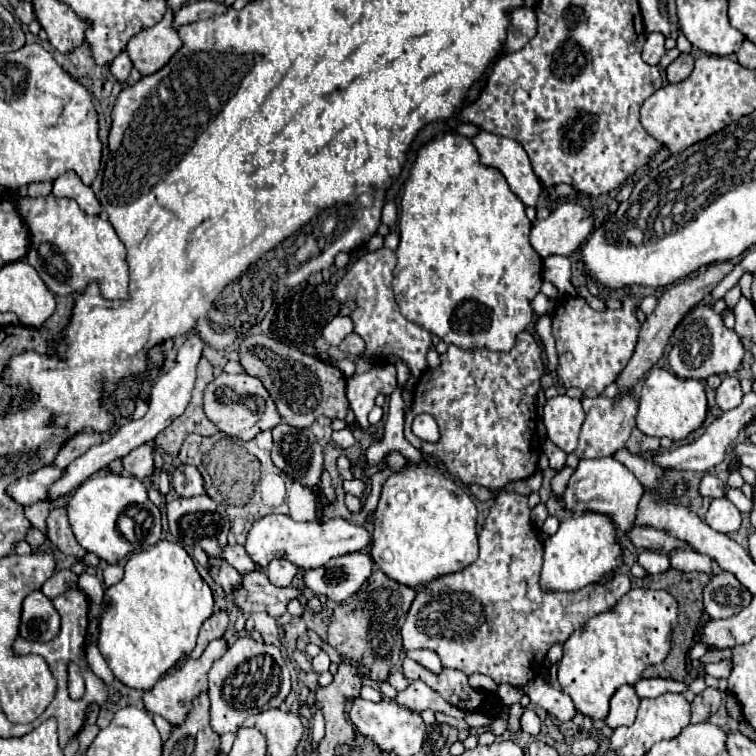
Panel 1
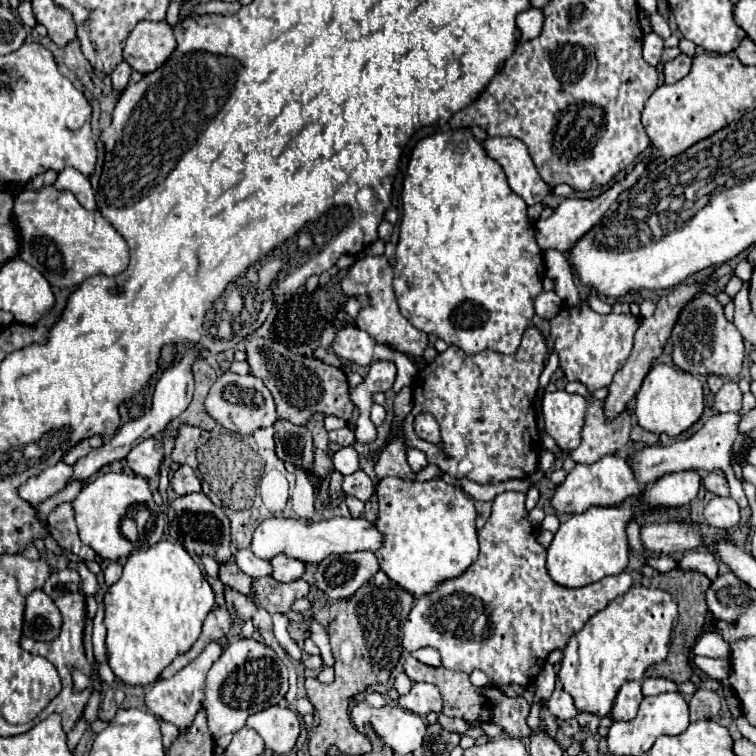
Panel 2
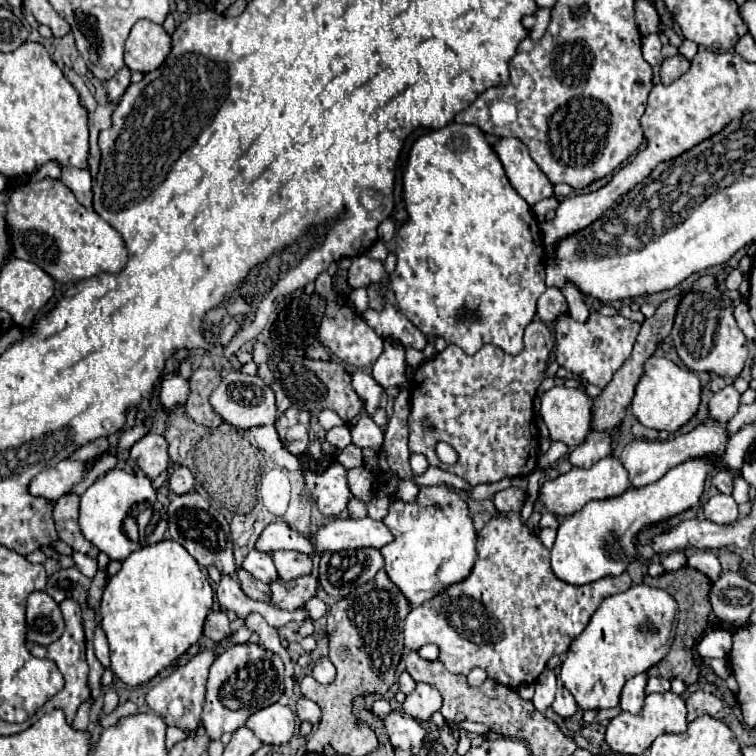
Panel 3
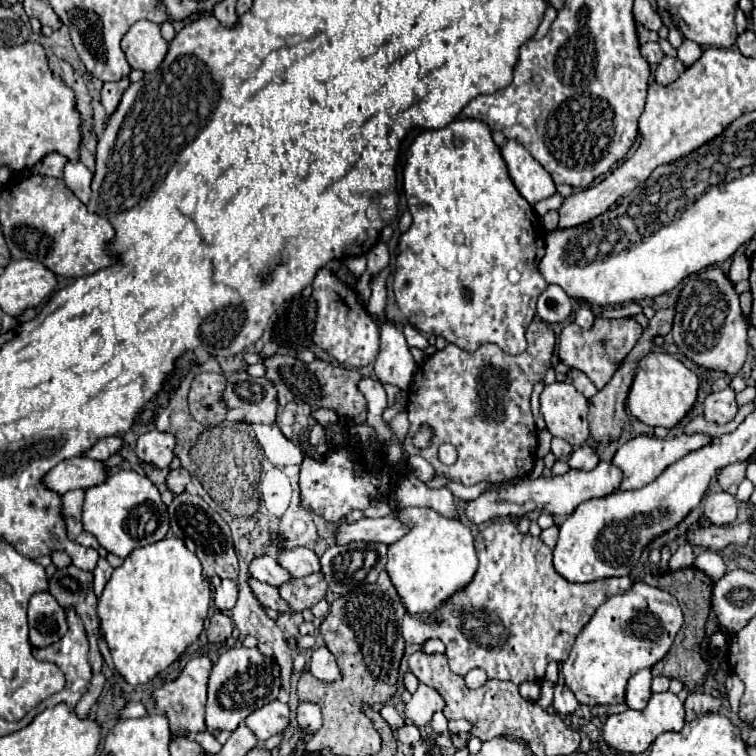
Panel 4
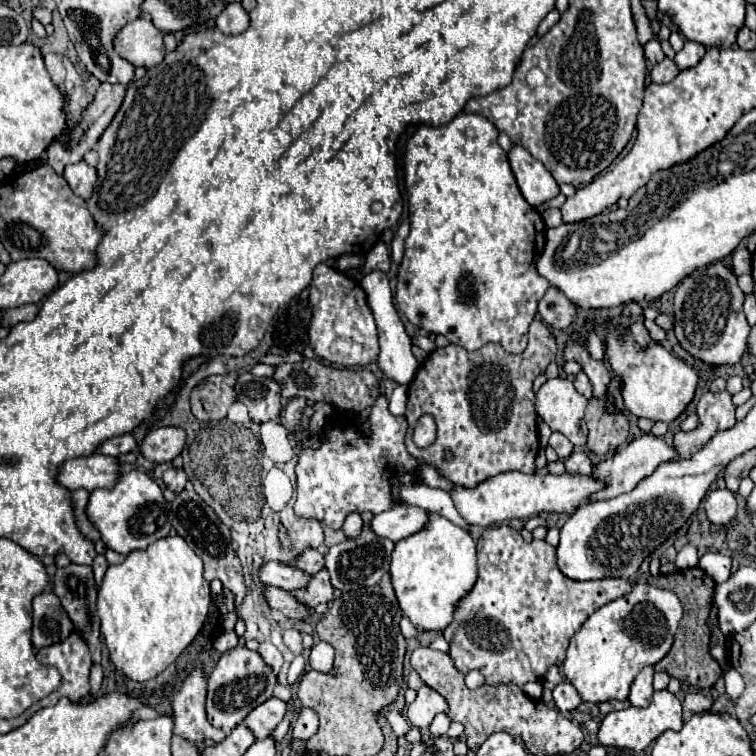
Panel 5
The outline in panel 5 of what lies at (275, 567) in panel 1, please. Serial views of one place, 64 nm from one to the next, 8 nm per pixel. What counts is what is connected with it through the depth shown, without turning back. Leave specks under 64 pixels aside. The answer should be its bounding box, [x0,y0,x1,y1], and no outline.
[288,548,324,574]

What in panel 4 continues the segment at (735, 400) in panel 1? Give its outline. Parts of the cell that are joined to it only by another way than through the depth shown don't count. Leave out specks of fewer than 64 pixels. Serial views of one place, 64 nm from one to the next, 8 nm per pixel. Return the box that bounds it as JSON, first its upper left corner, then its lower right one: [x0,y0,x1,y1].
[704,386,738,424]

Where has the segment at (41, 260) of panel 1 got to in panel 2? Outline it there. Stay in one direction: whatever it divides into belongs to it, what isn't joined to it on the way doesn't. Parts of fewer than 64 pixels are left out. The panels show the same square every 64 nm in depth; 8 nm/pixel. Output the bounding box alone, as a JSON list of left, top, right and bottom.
[12,186,128,288]

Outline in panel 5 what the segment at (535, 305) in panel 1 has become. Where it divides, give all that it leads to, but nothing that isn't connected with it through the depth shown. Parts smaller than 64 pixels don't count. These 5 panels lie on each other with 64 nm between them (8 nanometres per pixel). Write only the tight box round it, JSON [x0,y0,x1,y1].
[538,286,576,328]

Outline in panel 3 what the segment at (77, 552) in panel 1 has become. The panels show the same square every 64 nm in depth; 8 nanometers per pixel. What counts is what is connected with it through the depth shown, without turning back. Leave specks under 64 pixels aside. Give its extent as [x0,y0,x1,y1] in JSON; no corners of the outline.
[52,494,98,558]

